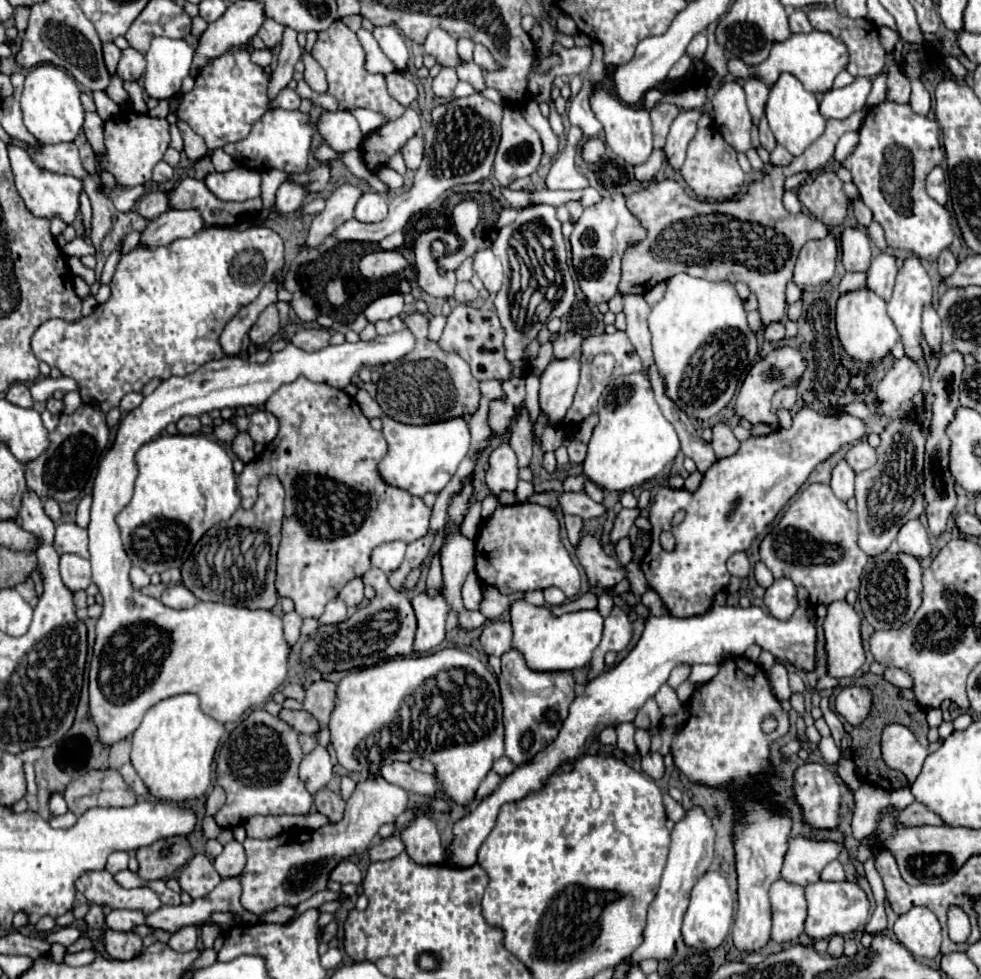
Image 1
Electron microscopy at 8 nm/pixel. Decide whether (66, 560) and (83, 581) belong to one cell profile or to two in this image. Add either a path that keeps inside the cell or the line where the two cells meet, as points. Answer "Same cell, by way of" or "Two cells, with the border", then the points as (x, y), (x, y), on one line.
Same cell, by way of (66, 579)

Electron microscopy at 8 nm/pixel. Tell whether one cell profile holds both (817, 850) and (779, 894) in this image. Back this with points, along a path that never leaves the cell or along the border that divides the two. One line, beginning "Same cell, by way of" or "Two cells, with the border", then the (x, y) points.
Two cells, with the border (781, 878), (788, 880), (790, 883), (800, 884), (802, 885), (802, 887), (805, 888)

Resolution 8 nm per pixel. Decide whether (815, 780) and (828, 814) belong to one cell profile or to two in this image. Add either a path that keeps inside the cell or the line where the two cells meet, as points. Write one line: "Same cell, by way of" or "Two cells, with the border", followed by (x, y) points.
Same cell, by way of (826, 796)

